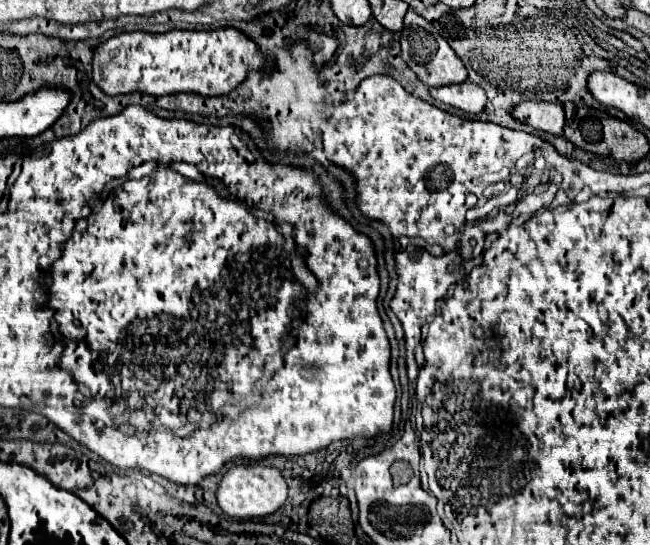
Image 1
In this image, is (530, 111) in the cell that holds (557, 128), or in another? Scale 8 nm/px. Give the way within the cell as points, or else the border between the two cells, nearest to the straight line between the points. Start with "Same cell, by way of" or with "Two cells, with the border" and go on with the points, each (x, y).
Same cell, by way of (545, 115)

